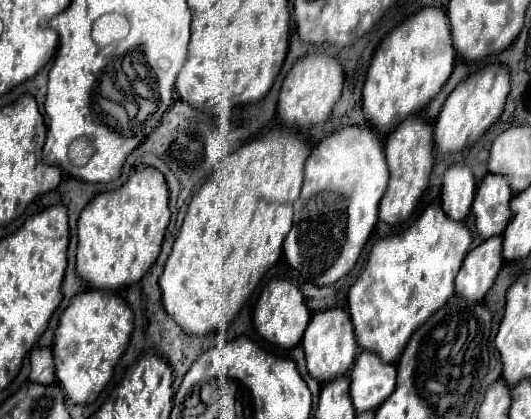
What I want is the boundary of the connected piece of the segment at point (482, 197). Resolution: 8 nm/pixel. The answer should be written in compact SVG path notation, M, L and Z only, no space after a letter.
M487 174L481 182L475 202L473 202L473 214L475 214L475 226L483 240L491 236L501 236L509 218L511 218L511 188L507 178L501 178L497 174Z

